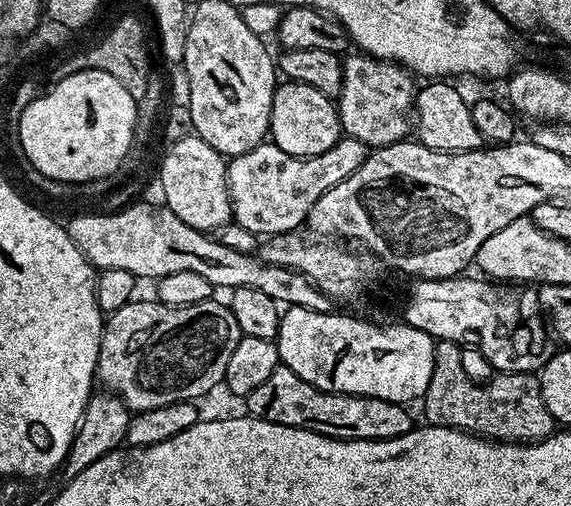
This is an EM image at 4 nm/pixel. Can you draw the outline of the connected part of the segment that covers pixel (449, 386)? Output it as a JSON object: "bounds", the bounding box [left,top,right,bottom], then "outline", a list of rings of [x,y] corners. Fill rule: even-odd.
{"bounds":[422,340,554,442],"outline":[[[452,340],[435,343],[435,366],[422,397],[425,420],[431,427],[474,429],[475,435],[497,442],[539,442],[554,431],[554,421],[542,402],[539,375],[531,372],[496,372],[482,385],[468,379],[461,364],[461,345]]]}

